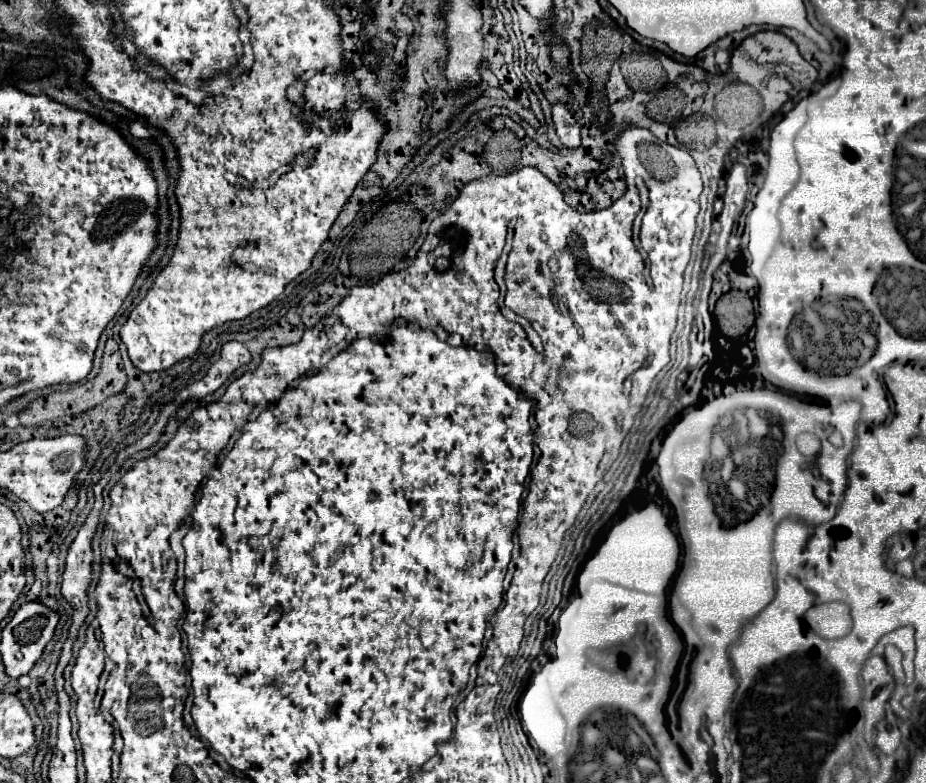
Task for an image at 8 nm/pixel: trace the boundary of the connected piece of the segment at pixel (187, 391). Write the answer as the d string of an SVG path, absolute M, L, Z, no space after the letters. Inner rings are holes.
M228 342L228 344L224 344L220 360L208 370L208 374L200 382L184 388L178 394L176 402L184 404L190 398L198 398L200 400L204 396L214 394L238 368L246 366L250 360L252 360L252 356L250 356L250 352L248 352L248 348L244 344L240 344L240 342Z

